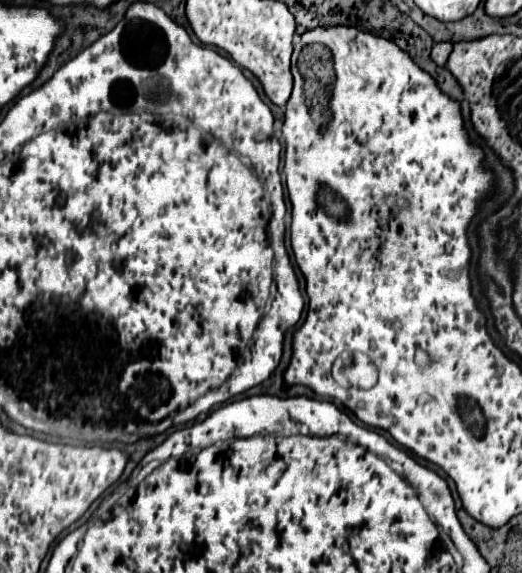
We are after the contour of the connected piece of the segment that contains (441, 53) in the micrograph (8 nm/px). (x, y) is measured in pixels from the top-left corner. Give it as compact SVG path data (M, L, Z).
M435 43L435 45L433 45L433 51L431 51L431 59L433 59L439 67L445 67L451 49L453 49L451 43Z

